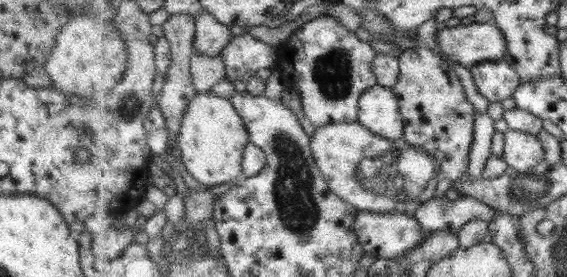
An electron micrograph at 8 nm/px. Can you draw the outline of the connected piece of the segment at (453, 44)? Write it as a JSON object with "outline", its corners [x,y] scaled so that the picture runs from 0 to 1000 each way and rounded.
{"outline":[[[871,79],[774,108],[772,170],[790,209],[832,242],[852,220],[892,217],[896,152]]]}

